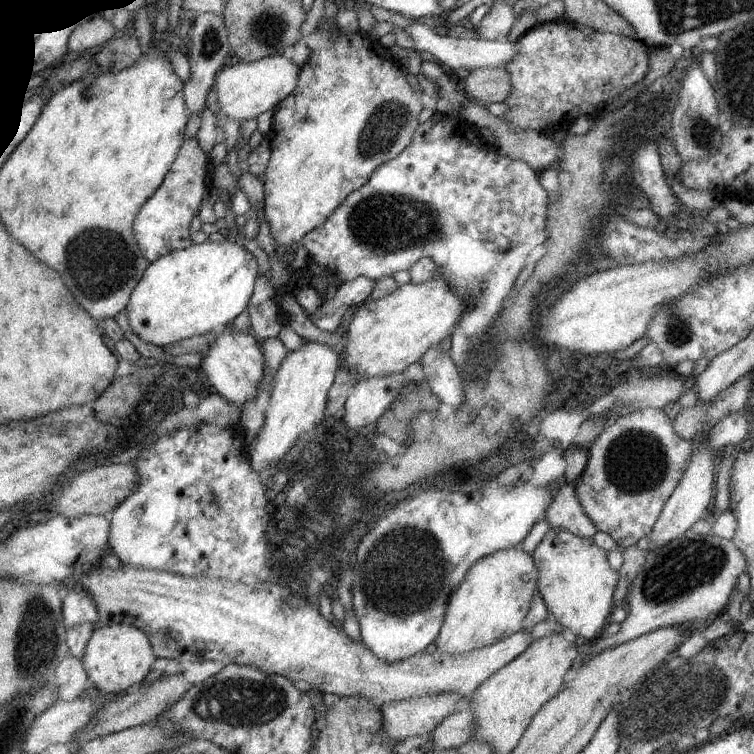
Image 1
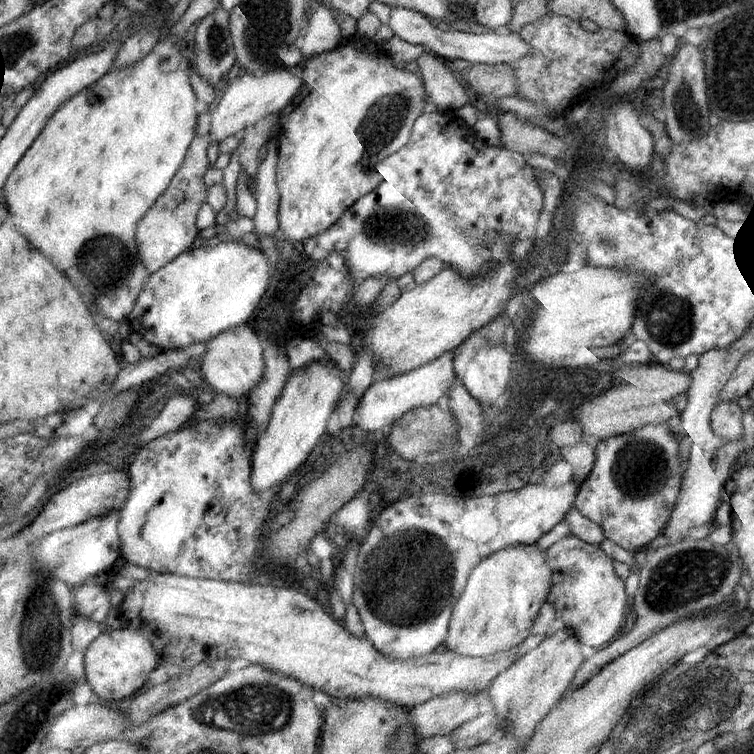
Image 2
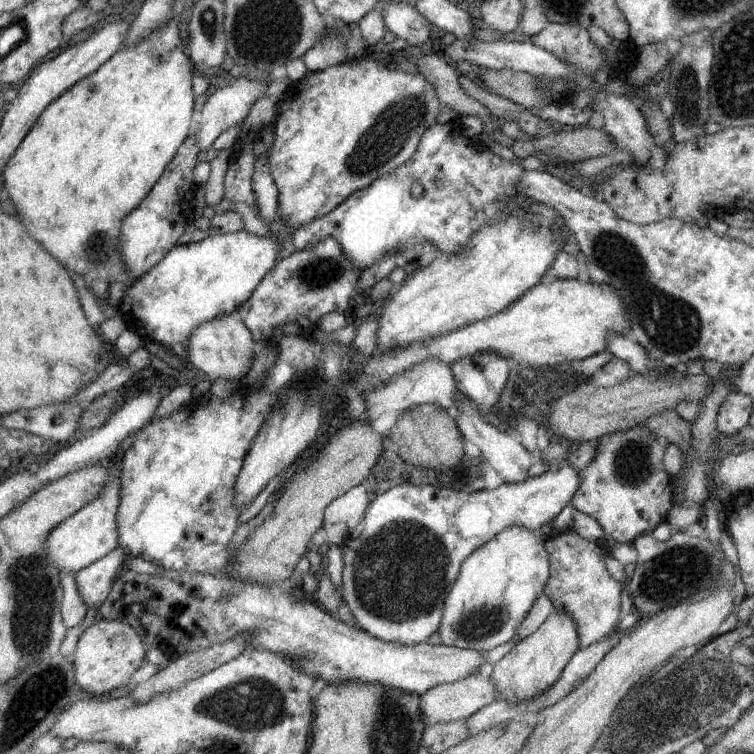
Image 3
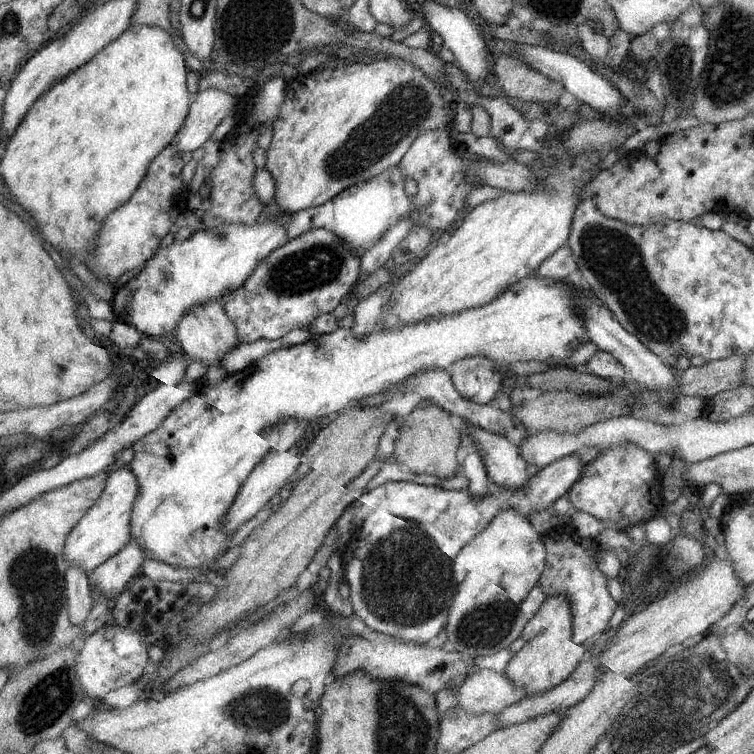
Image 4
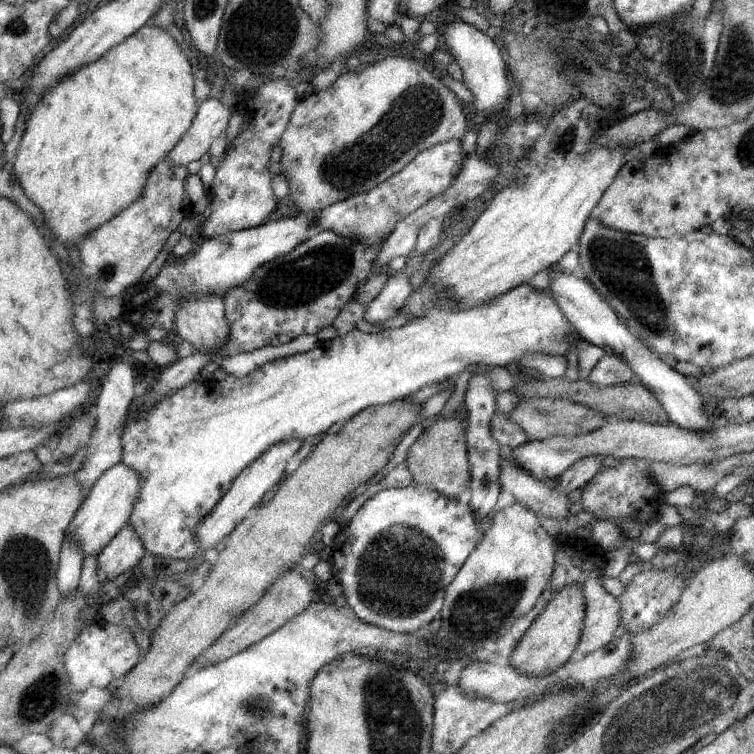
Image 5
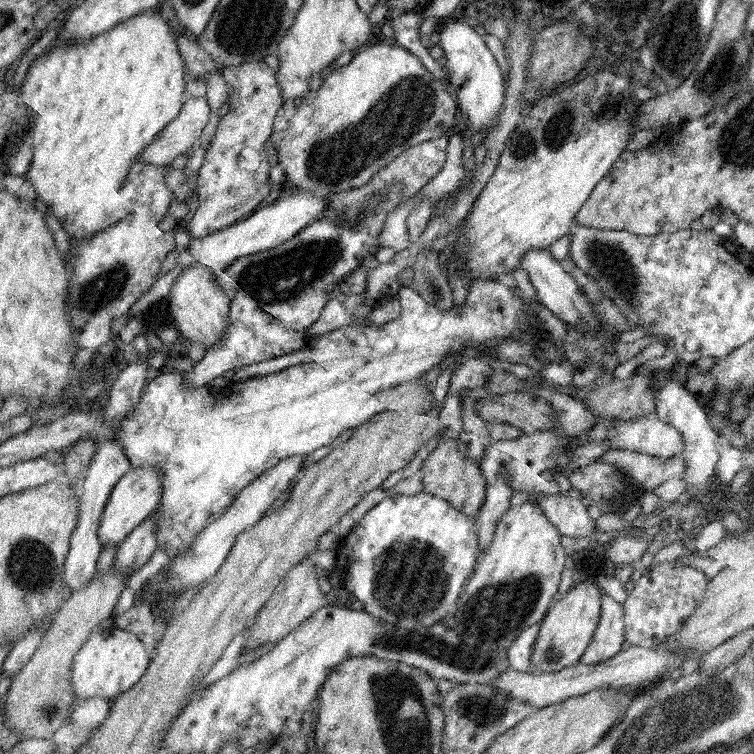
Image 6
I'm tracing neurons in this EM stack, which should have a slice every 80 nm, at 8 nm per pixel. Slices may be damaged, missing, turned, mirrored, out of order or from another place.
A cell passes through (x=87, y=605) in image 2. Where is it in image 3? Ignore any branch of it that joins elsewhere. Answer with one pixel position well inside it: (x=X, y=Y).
(x=95, y=583)

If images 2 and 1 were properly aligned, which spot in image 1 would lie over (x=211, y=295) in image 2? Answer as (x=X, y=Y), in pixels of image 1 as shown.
(x=205, y=289)

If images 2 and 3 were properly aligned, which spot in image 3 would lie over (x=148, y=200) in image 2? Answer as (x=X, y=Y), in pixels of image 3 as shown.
(x=142, y=194)

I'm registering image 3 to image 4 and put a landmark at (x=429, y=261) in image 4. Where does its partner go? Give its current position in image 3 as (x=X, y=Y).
(x=437, y=266)

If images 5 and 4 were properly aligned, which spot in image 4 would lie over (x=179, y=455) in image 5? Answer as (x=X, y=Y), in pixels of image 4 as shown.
(x=187, y=460)

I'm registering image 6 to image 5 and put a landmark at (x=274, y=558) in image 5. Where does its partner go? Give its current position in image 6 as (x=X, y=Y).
(x=285, y=565)

